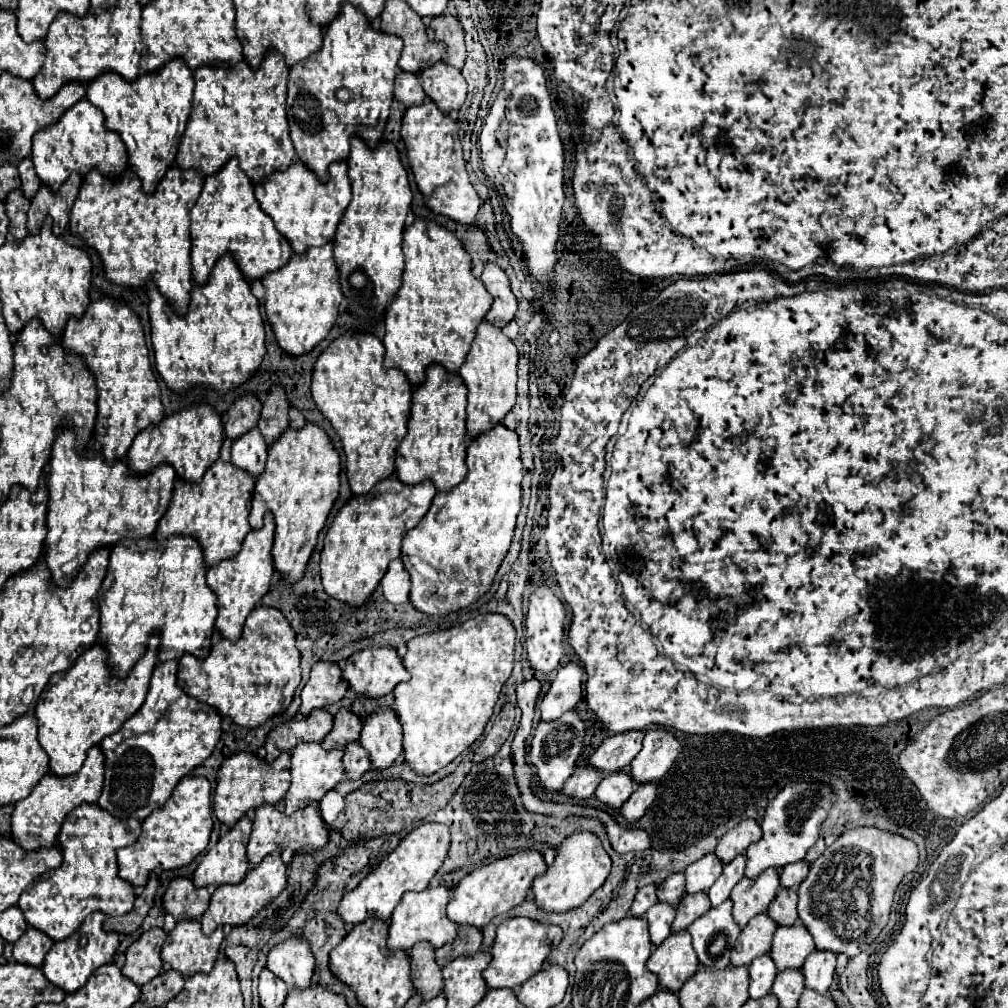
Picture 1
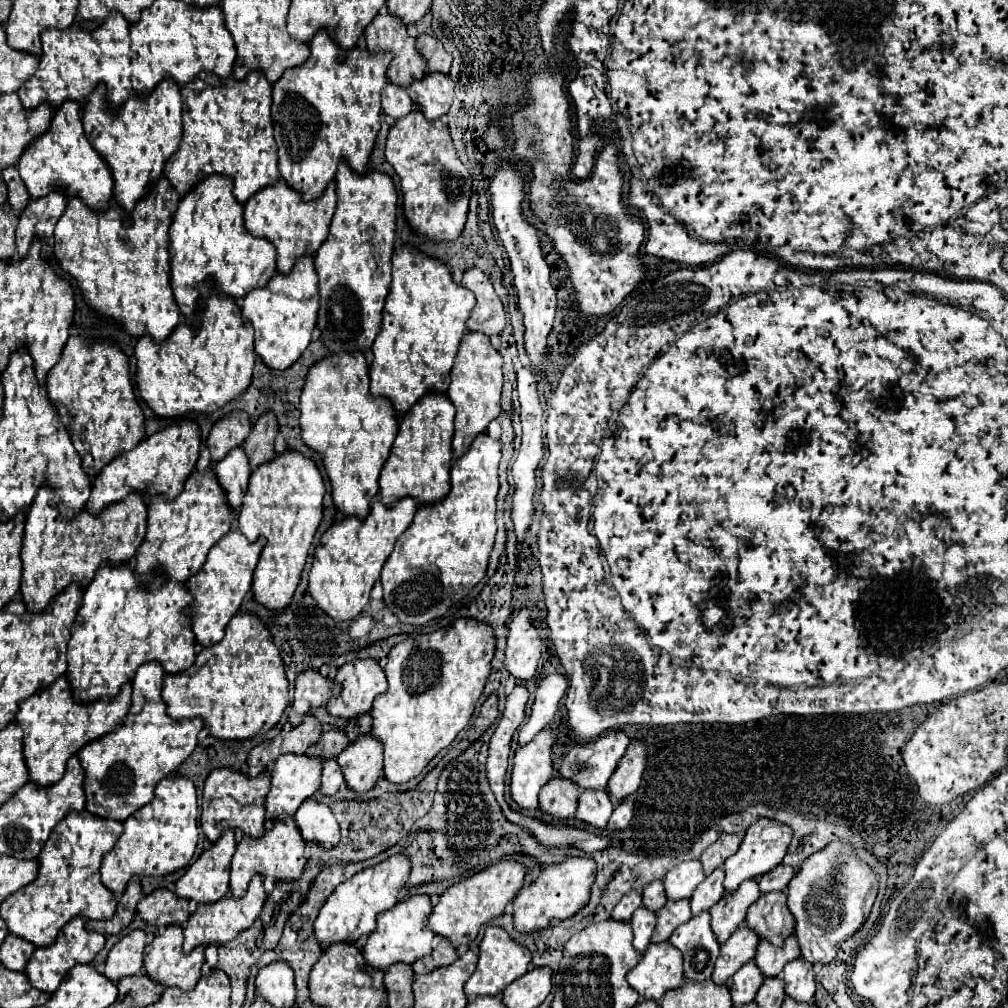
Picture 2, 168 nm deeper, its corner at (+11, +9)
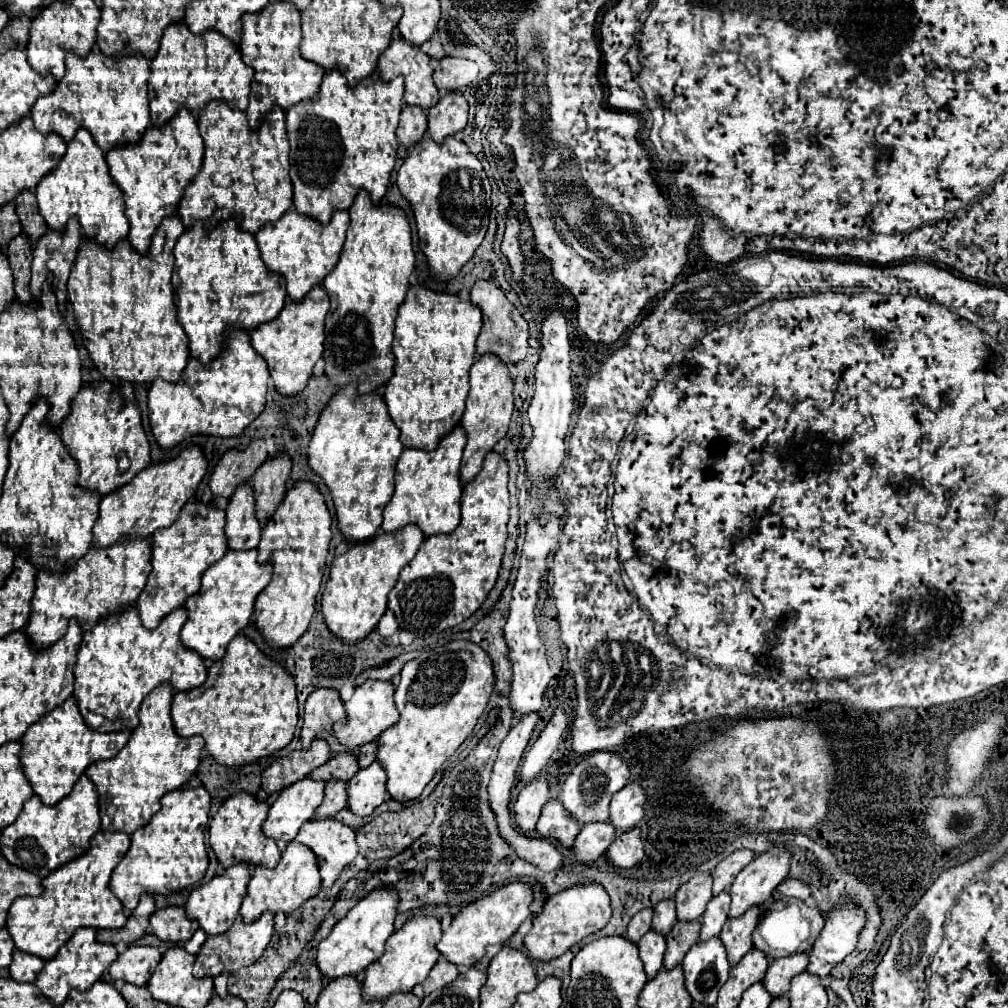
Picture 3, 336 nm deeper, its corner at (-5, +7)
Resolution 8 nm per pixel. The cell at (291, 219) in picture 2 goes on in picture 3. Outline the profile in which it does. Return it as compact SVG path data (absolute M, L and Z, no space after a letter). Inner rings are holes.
M290 208L276 224L270 222L260 228L260 232L256 232L256 242L262 252L264 264L286 278L286 290L292 300L302 300L308 290L316 284L322 284L326 274L336 266L348 224L348 210L336 210L328 224L320 224L320 220L300 214L296 208Z

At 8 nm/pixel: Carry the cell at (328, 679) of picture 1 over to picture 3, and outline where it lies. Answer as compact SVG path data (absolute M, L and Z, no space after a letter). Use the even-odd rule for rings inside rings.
M328 688L316 690L304 706L304 724L300 732L304 748L308 748L322 730L330 730L338 720L344 720L344 704L340 694Z

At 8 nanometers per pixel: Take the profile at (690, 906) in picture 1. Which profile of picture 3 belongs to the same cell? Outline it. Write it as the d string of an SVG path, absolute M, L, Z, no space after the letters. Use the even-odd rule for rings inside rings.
M676 922L672 932L666 936L666 954L664 954L664 968L674 968L682 962L684 954L690 950L692 944L698 942L700 922Z

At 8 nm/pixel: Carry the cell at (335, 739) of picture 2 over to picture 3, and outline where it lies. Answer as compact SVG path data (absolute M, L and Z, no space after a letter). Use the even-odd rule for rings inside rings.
M340 752L332 756L324 766L318 766L312 770L312 778L316 780L330 780L330 778L340 778L340 780L350 780L358 772L358 758L352 752Z

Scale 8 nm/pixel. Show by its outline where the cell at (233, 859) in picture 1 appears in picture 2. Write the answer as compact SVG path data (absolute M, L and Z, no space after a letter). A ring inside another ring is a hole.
M224 832L224 836L204 850L202 856L176 882L174 894L178 898L194 900L196 904L214 904L222 900L228 894L230 862L234 850L234 832Z

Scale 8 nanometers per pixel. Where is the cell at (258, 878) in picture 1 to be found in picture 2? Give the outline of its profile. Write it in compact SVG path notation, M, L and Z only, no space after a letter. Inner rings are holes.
M254 876L244 900L236 900L228 894L228 896L224 896L224 900L220 900L220 904L208 904L208 908L198 908L190 916L188 926L184 930L184 946L182 946L184 954L190 954L196 946L212 946L212 944L222 946L222 944L236 940L240 936L240 932L250 928L254 924L254 920L260 916L264 900L266 900L266 896L264 896L264 888L262 888L262 880L260 880L260 876Z

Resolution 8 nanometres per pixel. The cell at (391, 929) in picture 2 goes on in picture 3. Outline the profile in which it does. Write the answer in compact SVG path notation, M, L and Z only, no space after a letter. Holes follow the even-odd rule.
M436 916L410 918L400 930L394 932L394 936L388 938L386 950L380 956L380 962L372 962L372 966L366 968L364 998L384 1000L398 990L406 992L406 990L412 990L418 982L424 982L440 958L440 952L436 950L440 936L442 936L442 926Z

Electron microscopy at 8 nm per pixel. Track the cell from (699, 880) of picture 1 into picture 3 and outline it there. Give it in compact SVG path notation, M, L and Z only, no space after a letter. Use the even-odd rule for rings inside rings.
M700 872L682 884L676 892L678 920L698 920L712 898L712 874Z

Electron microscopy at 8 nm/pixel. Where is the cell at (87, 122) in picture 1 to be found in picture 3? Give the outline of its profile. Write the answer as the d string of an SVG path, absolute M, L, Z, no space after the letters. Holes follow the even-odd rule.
M80 128L74 138L68 142L66 154L60 158L58 166L42 176L36 186L38 210L44 216L46 224L54 230L64 230L66 222L76 216L82 232L106 246L114 246L128 236L130 224L124 214L124 198L118 184L112 180L104 152L96 148L96 140L84 128Z

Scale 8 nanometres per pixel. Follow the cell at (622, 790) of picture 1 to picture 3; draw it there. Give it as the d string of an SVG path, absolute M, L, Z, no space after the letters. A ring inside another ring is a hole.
M608 820L592 822L592 826L582 826L580 834L574 840L576 862L584 864L600 858L612 844L614 836L616 836L616 830L612 830L612 824Z

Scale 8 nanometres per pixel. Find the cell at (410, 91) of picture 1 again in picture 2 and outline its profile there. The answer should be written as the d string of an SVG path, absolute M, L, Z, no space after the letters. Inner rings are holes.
M388 82L382 92L382 110L386 116L390 116L394 120L400 120L406 114L410 114L414 110L414 106L412 106L412 100L410 100L406 88L400 88L400 86L394 86Z

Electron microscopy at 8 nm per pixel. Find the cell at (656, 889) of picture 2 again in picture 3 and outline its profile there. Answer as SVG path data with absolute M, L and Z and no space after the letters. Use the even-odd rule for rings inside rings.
M672 898L662 900L654 906L654 920L652 920L652 928L660 934L668 934L672 930L672 926L678 922L676 918L676 902Z

